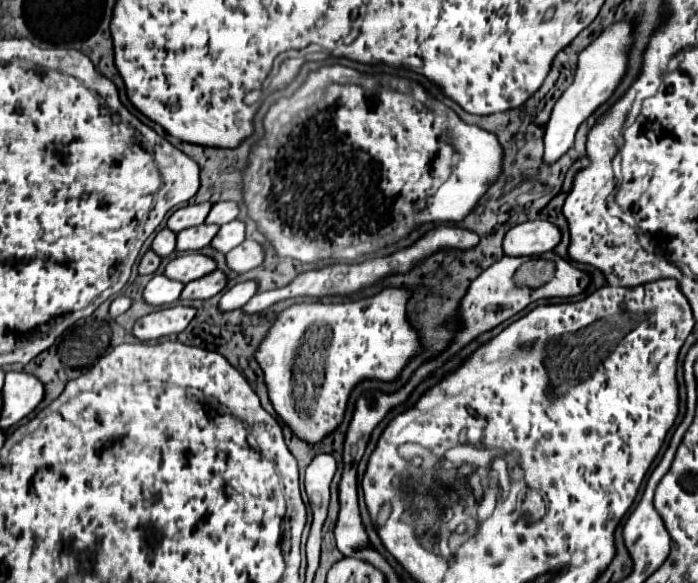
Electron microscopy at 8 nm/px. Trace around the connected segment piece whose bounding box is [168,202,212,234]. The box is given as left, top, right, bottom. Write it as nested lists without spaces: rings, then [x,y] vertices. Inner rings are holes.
[[[204,202],[204,204],[190,204],[190,206],[184,206],[184,208],[178,208],[170,218],[168,218],[168,228],[172,232],[182,232],[186,228],[192,228],[192,226],[200,226],[206,218],[206,212],[210,212],[210,202]]]

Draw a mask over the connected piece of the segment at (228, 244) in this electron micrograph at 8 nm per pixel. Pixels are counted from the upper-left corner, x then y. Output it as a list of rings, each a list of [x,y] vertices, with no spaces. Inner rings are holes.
[[[234,220],[234,222],[230,222],[230,224],[226,224],[226,226],[222,226],[218,230],[214,240],[210,242],[210,248],[216,250],[216,252],[226,254],[226,252],[230,252],[232,248],[236,248],[242,242],[244,242],[244,224]]]

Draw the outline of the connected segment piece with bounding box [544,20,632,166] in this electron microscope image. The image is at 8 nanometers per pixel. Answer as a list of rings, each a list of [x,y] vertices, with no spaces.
[[[628,20],[624,22],[616,22],[610,30],[602,32],[590,46],[586,46],[580,52],[580,60],[578,60],[578,70],[576,70],[576,78],[572,82],[572,86],[558,98],[558,102],[554,104],[550,122],[546,126],[546,136],[544,136],[544,164],[550,166],[554,162],[558,162],[558,158],[562,154],[566,154],[572,146],[574,146],[574,136],[578,126],[600,106],[604,104],[614,88],[618,86],[620,78],[626,72],[626,54],[628,48],[632,44],[632,26]]]

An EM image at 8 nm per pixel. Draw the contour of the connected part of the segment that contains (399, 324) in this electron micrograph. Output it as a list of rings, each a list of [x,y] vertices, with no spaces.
[[[384,288],[372,298],[346,304],[294,304],[278,314],[268,336],[256,352],[256,360],[264,370],[264,380],[268,386],[268,396],[278,412],[298,438],[308,438],[308,442],[320,442],[330,434],[344,416],[348,394],[356,382],[364,378],[392,380],[398,376],[402,366],[412,354],[418,352],[418,338],[406,320],[406,300],[408,290]]]

